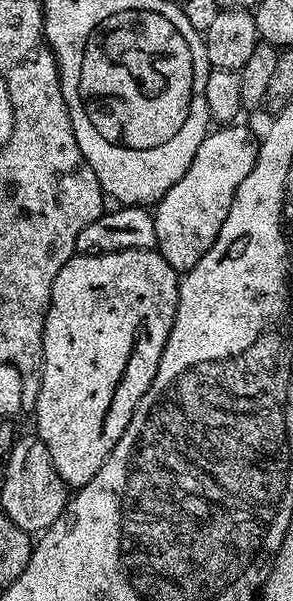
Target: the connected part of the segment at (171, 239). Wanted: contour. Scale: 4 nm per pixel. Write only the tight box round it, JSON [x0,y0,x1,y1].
[155,125,257,273]

